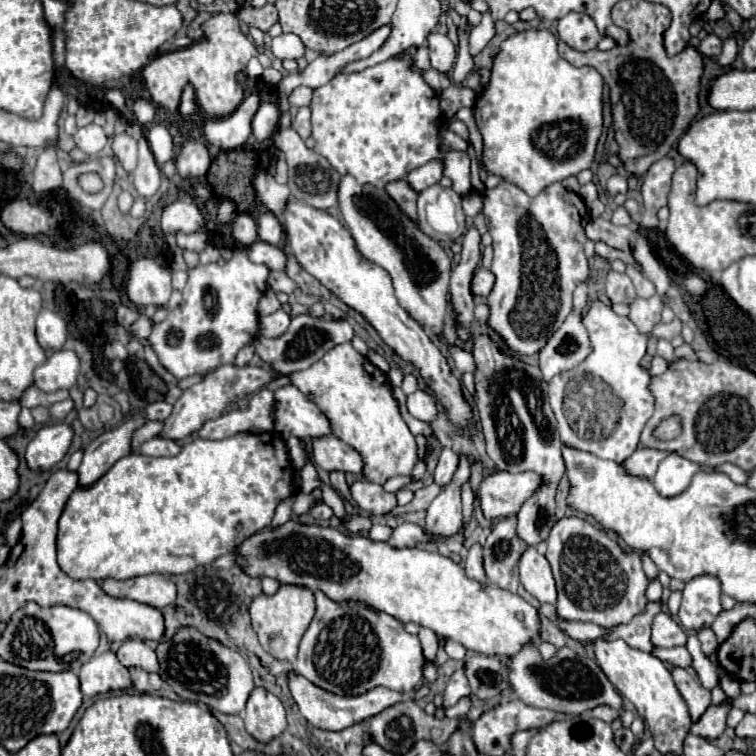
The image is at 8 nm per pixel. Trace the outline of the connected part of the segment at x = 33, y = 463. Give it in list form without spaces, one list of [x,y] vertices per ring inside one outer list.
[[[68,424],[42,426],[26,448],[26,464],[34,472],[46,472],[58,464],[70,448],[72,428]]]

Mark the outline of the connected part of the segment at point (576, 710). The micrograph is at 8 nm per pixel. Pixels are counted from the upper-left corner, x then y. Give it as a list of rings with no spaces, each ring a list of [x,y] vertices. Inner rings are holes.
[[[524,644],[518,654],[510,656],[508,678],[516,696],[534,708],[548,708],[548,710],[564,712],[570,716],[578,716],[600,704],[608,704],[616,710],[622,710],[620,694],[608,682],[606,674],[596,664],[596,660],[578,656],[568,646],[560,648],[550,660],[544,662],[536,644]]]

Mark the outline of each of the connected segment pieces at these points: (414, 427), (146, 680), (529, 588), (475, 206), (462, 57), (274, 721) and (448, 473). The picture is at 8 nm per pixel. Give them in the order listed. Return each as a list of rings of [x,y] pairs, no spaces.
[[[406,412],[406,416],[404,416],[404,420],[406,420],[406,424],[408,424],[408,428],[410,428],[410,432],[412,432],[412,434],[424,434],[426,438],[432,434],[430,424],[420,422],[420,420],[416,420],[416,418],[412,418],[408,412]]]
[[[128,668],[130,670],[130,678],[132,678],[132,688],[136,692],[156,692],[158,688],[162,688],[162,678],[158,674],[152,672],[144,672],[140,668]]]
[[[528,548],[520,562],[520,582],[528,594],[538,598],[540,602],[556,604],[556,586],[552,578],[552,570],[548,560],[536,552],[536,548]]]
[[[470,194],[470,196],[462,198],[462,208],[464,208],[464,214],[468,218],[474,218],[476,214],[482,212],[482,196],[480,194]]]
[[[458,28],[458,58],[456,58],[456,64],[454,64],[454,70],[452,70],[452,78],[454,78],[454,84],[460,84],[462,78],[466,78],[470,72],[474,72],[474,62],[472,62],[472,56],[468,52],[468,32],[460,30]]]
[[[254,688],[242,712],[246,730],[260,742],[268,742],[286,728],[286,712],[282,702],[266,688]]]
[[[444,448],[442,454],[440,454],[436,472],[434,472],[434,482],[436,482],[438,486],[446,486],[446,482],[450,482],[450,478],[454,476],[456,466],[458,466],[458,456],[456,456],[456,452],[450,450],[450,448]]]

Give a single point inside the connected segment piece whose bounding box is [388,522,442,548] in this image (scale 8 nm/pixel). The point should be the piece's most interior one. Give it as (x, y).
(406, 535)

